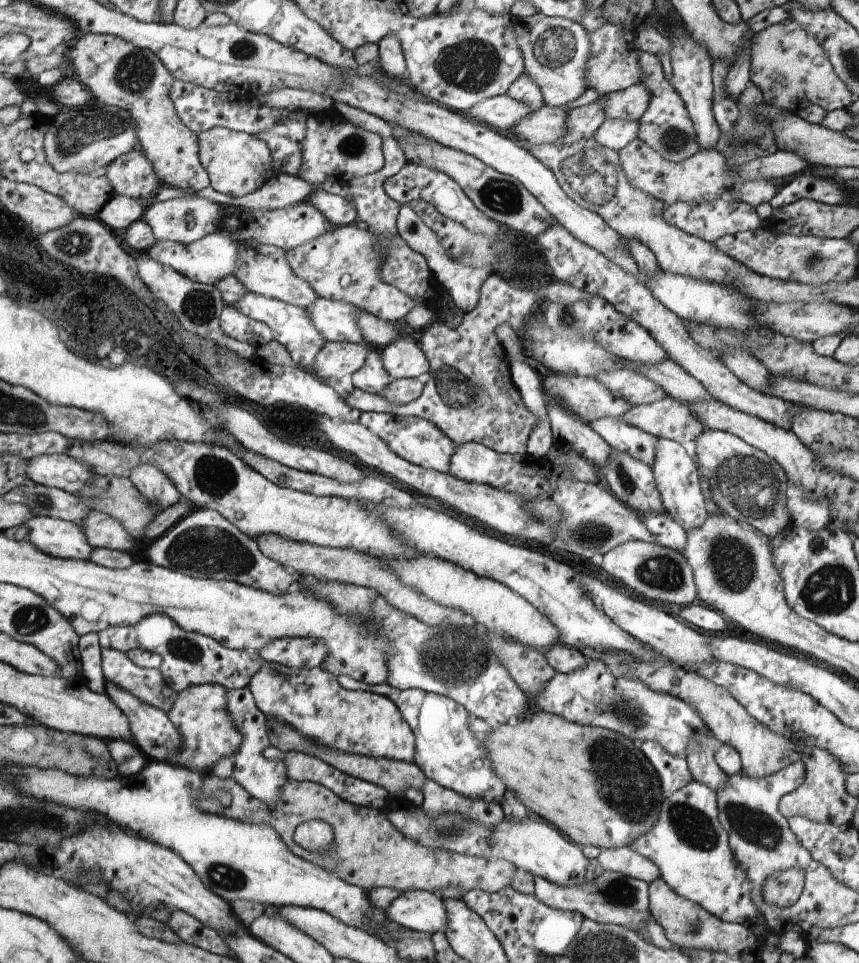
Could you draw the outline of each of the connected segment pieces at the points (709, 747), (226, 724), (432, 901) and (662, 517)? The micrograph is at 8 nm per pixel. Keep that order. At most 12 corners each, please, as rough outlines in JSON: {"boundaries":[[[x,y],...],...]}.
{"boundaries":[[[708,730],[684,754],[693,780],[716,792],[729,780],[715,760],[720,744]],[[204,684],[167,713],[183,739],[171,761],[209,774],[234,757],[243,734],[228,692]],[[404,891],[386,910],[400,927],[432,936],[449,924],[438,893]],[[666,511],[646,516],[655,543],[683,553],[687,534]]]}

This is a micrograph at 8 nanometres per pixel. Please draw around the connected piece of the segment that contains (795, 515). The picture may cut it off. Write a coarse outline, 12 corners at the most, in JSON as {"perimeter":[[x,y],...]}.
{"perimeter":[[800,486],[786,494],[791,525],[818,531],[831,524],[827,499]]}

